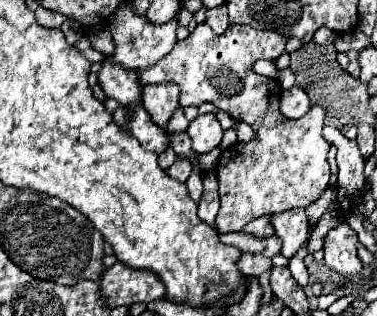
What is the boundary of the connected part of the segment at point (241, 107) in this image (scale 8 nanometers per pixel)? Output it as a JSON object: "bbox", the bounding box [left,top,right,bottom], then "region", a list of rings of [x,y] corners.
{"bbox":[140,24,330,234],"region":[[[198,24],[186,40],[176,42],[170,54],[154,64],[154,68],[146,68],[140,76],[142,84],[178,84],[182,108],[212,102],[234,120],[242,120],[254,128],[254,140],[236,142],[226,148],[216,166],[220,186],[216,228],[220,234],[241,231],[246,223],[264,214],[304,208],[328,186],[330,166],[326,158],[330,144],[322,138],[326,108],[316,104],[304,118],[288,120],[280,112],[282,90],[278,82],[258,76],[252,70],[260,58],[278,58],[284,52],[286,40],[288,38],[278,36],[278,32],[252,26],[228,26],[226,32],[218,36],[210,26]]]}

